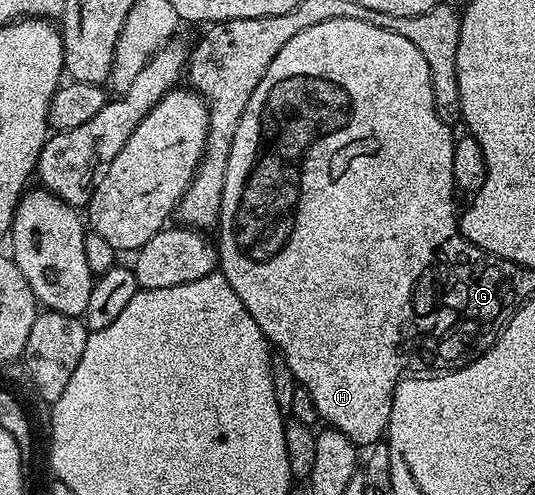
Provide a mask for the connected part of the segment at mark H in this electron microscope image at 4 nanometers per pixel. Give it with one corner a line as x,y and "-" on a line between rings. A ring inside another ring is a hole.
343,18
326,20
326,24
314,24
314,28
298,32
298,36
289,40
282,52
270,60
266,76
262,76
258,88
254,88
254,96
250,96
242,120
238,120
234,144
230,144
218,223
219,273
230,280
230,288
238,292
238,300
246,304
246,312
254,316
254,324
262,328
264,339
284,355
297,383
308,389
319,417
360,448
371,447
388,432
392,382
396,382
396,374
400,374
400,366
404,366
404,358
408,358
408,354
400,354
400,346
408,342
408,318
400,318
400,310
404,310
408,298
412,298
408,290
420,290
420,282
438,282
438,270
444,270
444,266
428,266
432,258
468,258
468,266
476,262
476,246
471,246
461,234
458,209
452,203
452,193
458,190
454,178
452,133
436,115
430,68
426,68
422,52
418,52
406,36
398,36
398,32
374,28
374,24
362,20

